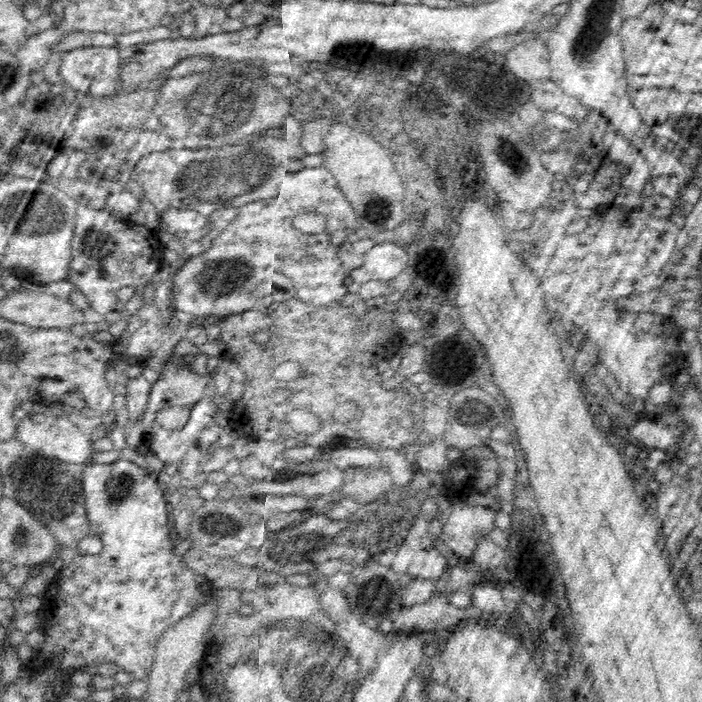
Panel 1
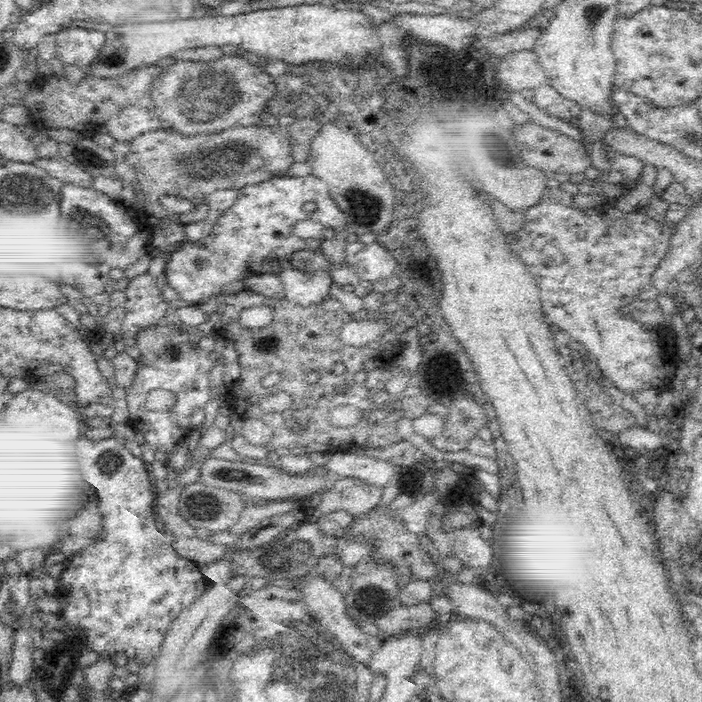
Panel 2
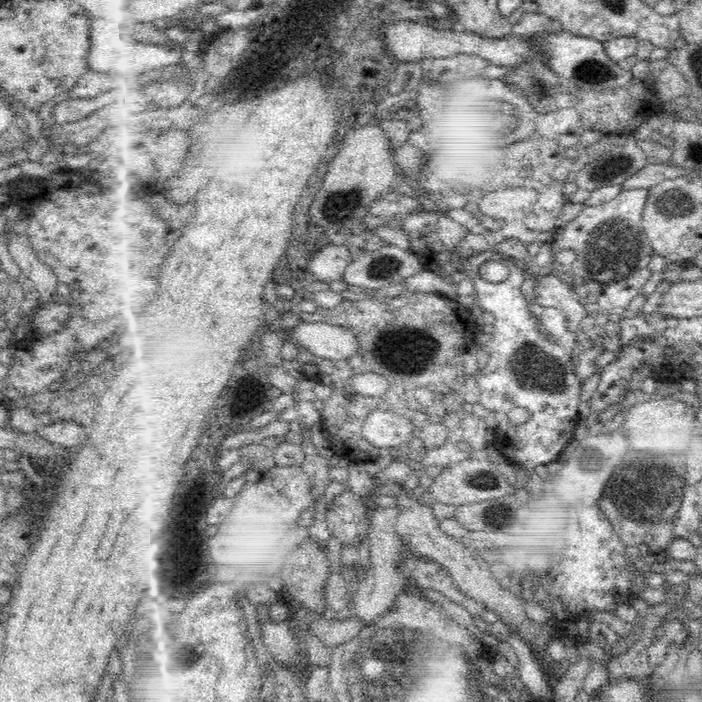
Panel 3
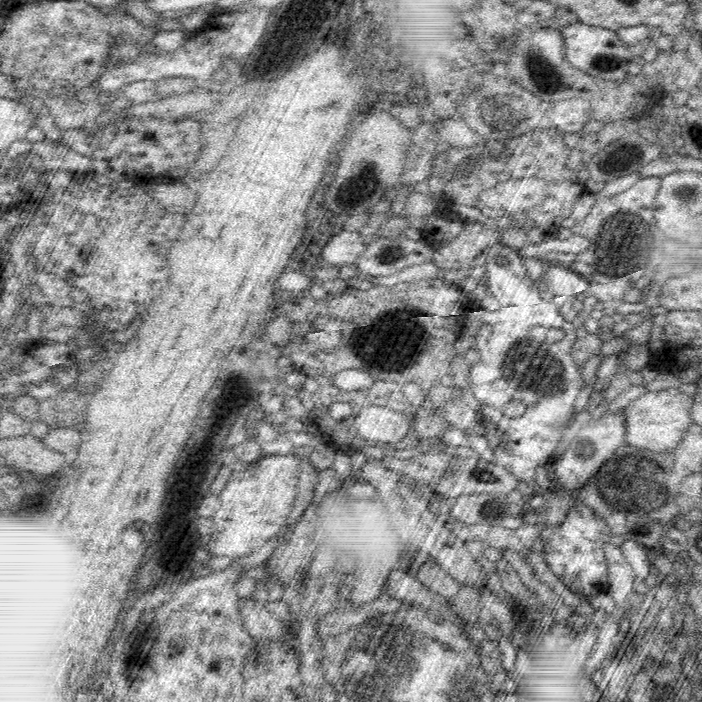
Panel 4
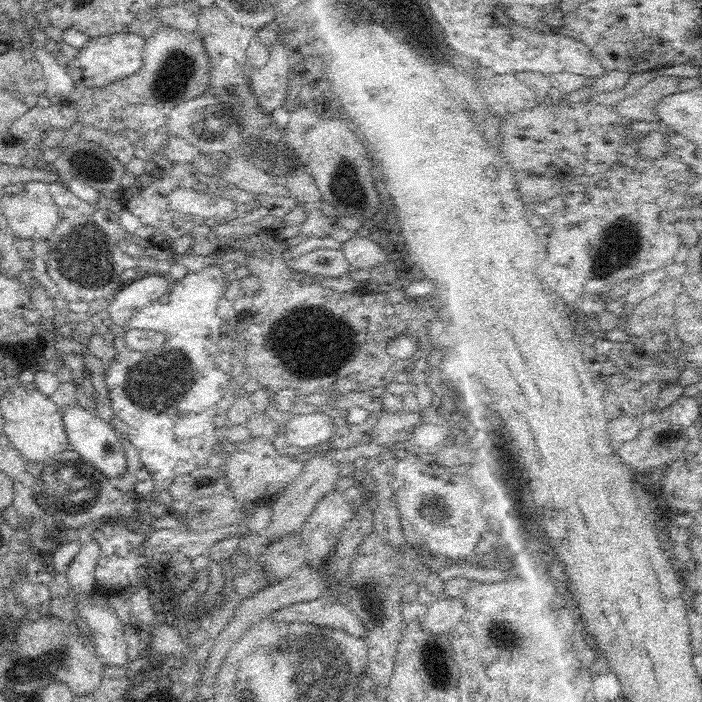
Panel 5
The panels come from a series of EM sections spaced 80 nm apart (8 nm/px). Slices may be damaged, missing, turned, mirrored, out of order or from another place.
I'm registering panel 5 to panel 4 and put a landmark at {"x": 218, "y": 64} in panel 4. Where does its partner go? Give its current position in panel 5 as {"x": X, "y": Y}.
{"x": 488, "y": 59}

